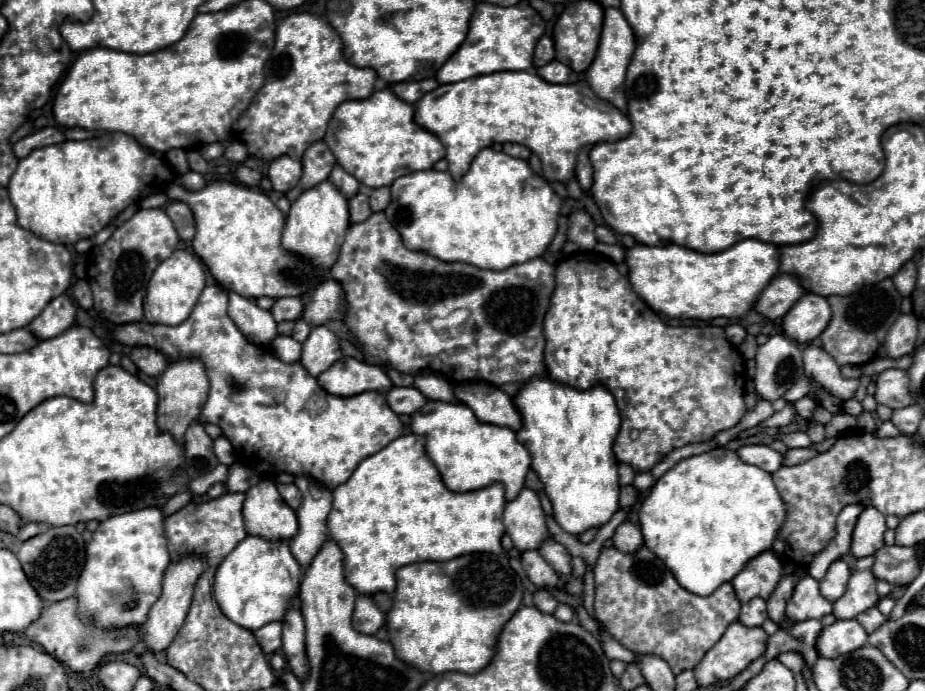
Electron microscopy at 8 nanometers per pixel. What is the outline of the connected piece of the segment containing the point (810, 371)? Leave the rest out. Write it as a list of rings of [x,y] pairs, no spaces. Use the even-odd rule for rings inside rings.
[[[812,344],[804,350],[804,372],[806,376],[812,376],[816,382],[820,382],[826,390],[830,390],[840,400],[852,398],[856,388],[860,386],[860,380],[844,378],[834,358],[828,356],[822,348]]]

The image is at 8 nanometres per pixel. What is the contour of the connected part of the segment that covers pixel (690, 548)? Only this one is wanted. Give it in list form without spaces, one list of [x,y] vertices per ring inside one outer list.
[[[714,448],[710,452],[680,460],[660,480],[656,480],[638,514],[644,544],[648,544],[660,560],[664,560],[678,584],[692,594],[708,596],[720,584],[730,582],[748,560],[772,548],[772,542],[784,522],[786,508],[768,472],[758,466],[744,464],[734,450]]]

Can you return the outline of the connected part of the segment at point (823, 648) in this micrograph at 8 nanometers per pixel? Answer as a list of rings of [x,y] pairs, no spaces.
[[[836,620],[834,624],[822,628],[818,640],[816,640],[816,652],[818,656],[844,656],[848,652],[854,652],[856,648],[866,646],[868,634],[856,620]]]

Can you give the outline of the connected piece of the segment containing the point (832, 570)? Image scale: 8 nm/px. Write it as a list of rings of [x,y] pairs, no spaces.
[[[846,560],[834,562],[828,568],[826,576],[820,580],[820,592],[822,592],[822,596],[826,600],[830,600],[830,602],[836,602],[846,592],[848,578],[850,578],[850,564]]]

